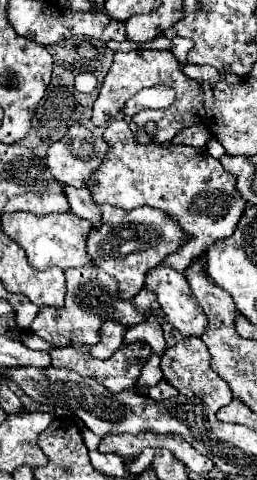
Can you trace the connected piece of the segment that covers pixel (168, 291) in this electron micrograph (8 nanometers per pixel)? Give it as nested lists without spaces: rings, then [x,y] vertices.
[[[157,266],[147,272],[145,288],[157,294],[157,302],[173,328],[177,328],[183,336],[203,336],[207,316],[199,310],[183,274],[167,266]]]

